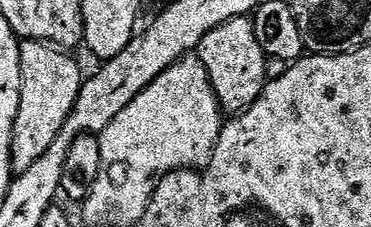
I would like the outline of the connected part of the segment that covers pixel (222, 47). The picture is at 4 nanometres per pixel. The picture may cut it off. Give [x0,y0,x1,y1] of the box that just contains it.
[197,18,267,117]

